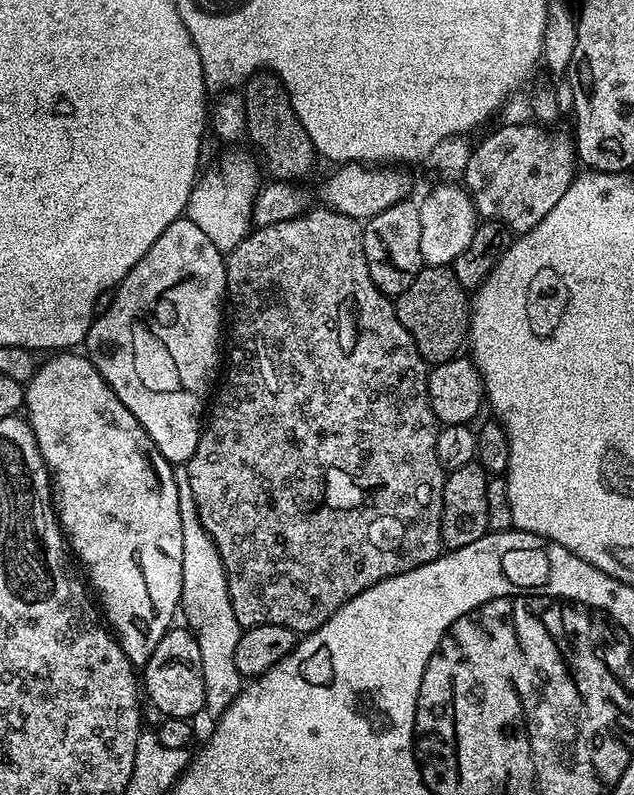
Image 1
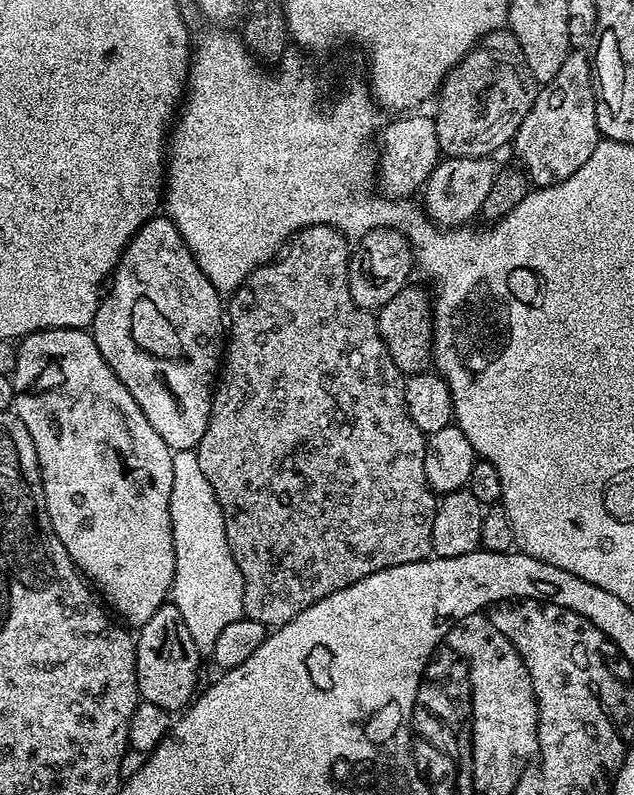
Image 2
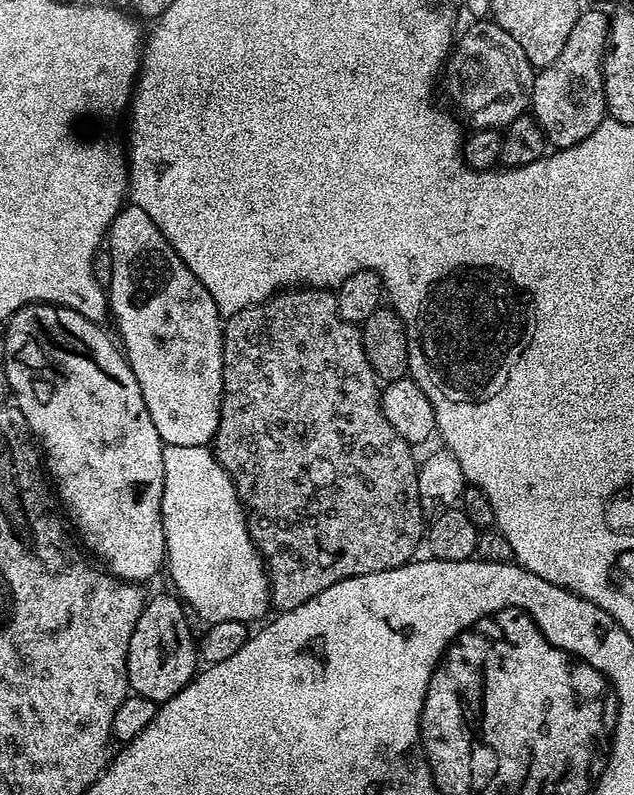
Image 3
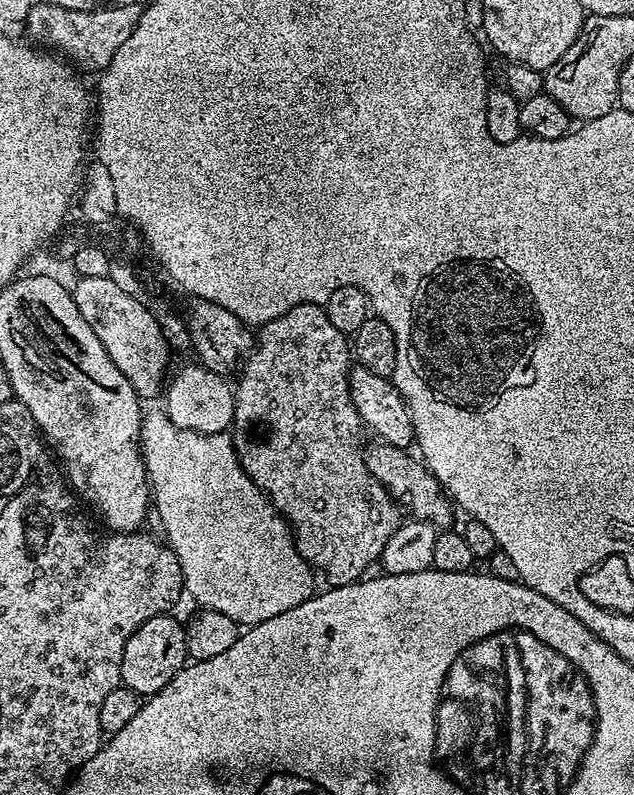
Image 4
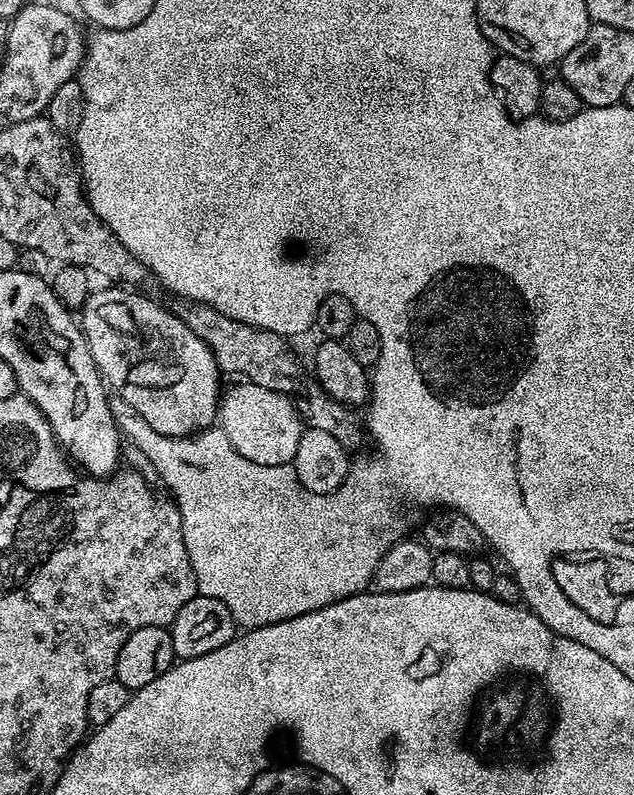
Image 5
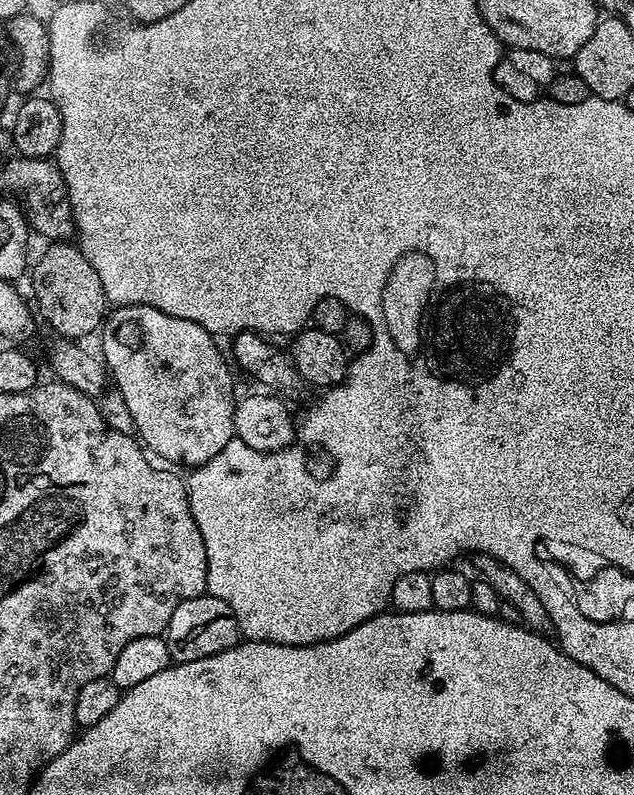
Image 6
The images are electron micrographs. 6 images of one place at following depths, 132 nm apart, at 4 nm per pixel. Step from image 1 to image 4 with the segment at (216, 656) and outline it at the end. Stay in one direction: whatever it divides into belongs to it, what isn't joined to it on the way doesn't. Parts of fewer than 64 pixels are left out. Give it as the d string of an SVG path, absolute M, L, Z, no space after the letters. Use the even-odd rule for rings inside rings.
M156 410L156 412L145 411L141 417L140 425L140 454L144 458L144 470L147 483L150 485L150 500L154 505L155 515L156 512L160 515L160 524L164 527L165 534L168 535L168 540L166 539L167 547L172 549L172 553L176 555L182 566L184 592L187 595L192 595L200 603L199 607L201 609L218 610L218 614L226 614L226 618L235 620L241 626L251 626L266 622L278 614L286 614L286 610L294 610L294 606L302 606L302 602L312 599L318 588L314 569L307 560L302 558L302 554L296 551L296 542L292 529L288 527L287 520L277 512L276 507L268 501L268 497L261 492L259 486L244 473L231 435L223 432L206 434L205 432L186 430L174 426L174 422L170 422L168 416L162 410Z

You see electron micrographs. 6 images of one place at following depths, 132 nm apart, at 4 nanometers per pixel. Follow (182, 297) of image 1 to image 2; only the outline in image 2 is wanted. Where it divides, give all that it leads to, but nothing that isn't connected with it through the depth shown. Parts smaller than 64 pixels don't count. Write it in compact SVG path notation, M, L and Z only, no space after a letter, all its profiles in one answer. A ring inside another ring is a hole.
M164 214L153 216L132 235L132 241L125 246L112 277L114 278L114 287L111 288L109 295L101 299L92 319L90 331L94 342L98 346L102 358L106 358L110 370L114 370L114 374L122 382L122 386L126 386L126 390L130 390L130 394L134 398L134 402L138 402L142 414L146 414L150 426L154 426L154 430L158 430L158 434L165 440L168 447L173 450L195 449L196 445L200 443L202 434L206 434L206 426L212 413L214 385L217 383L218 373L222 368L222 357L226 352L226 308L222 303L221 293L216 291L210 278L206 278L206 274L202 274L198 262L192 257L188 247L184 245L182 234L178 234L178 226L174 226L174 222Z

